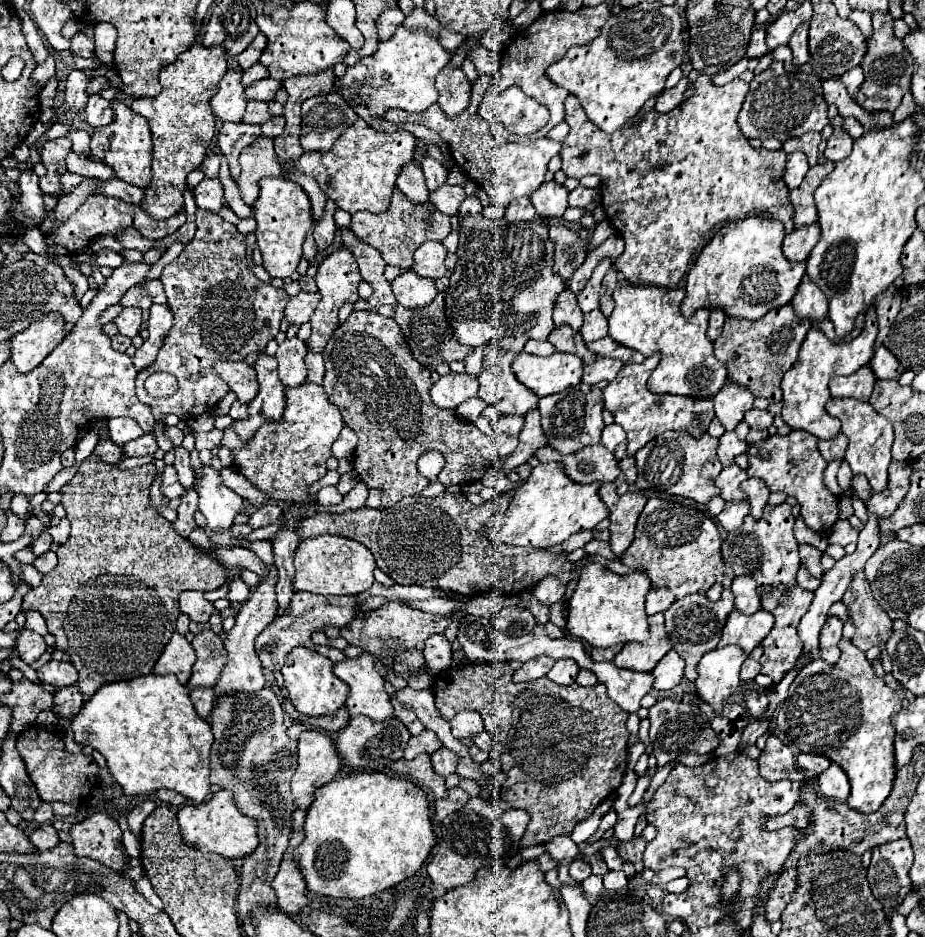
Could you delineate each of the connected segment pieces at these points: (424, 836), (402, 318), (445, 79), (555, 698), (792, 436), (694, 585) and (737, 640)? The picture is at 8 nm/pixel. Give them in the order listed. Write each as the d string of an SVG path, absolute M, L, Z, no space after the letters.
M357 773L357 775L351 775L351 777L337 777L331 783L323 785L321 789L317 789L315 791L315 801L307 809L307 819L305 819L303 831L305 831L305 839L295 849L295 861L297 861L301 873L303 873L305 881L307 881L307 887L315 889L315 893L319 893L319 895L329 895L329 897L363 899L363 897L375 895L379 891L385 891L385 889L389 889L389 887L405 881L407 877L411 877L425 863L425 859L429 857L429 853L431 853L431 849L435 845L435 833L433 833L433 827L431 827L431 821L429 821L427 793L419 785L415 785L413 781L399 779L399 777L389 777L385 773Z
M439 293L433 303L419 307L419 309L405 309L401 305L395 305L395 321L399 327L403 327L405 341L409 341L413 357L425 365L427 369L433 369L439 363L451 363L451 361L463 361L473 349L457 343L453 339L453 333L449 331L449 321L445 319L445 305L443 305L443 293Z
M451 63L445 65L445 71L441 71L437 75L435 87L439 91L439 105L441 109L455 117L461 111L465 111L465 107L469 105L469 97L471 97L471 83L467 79L467 75L463 73L461 67L455 67Z
M507 661L461 663L441 671L435 677L433 695L439 715L447 721L465 709L477 711L483 717L487 731L495 739L495 749L489 753L489 757L499 759L503 763L503 771L507 773L503 783L503 799L511 807L525 809L531 817L527 833L521 839L521 849L549 843L555 835L571 835L573 827L587 819L595 807L605 801L623 781L627 771L629 741L625 721L629 713L625 713L607 697L607 691L601 683L595 687L581 687L577 683L565 687L553 683L549 677L527 683L513 683L513 669Z
M791 431L785 437L779 437L779 435L767 437L765 441L757 443L757 449L769 453L771 459L763 461L755 455L749 455L747 475L763 479L773 493L783 491L787 495L793 495L801 505L801 517L809 529L817 533L829 531L839 519L839 507L837 507L839 499L825 487L823 471L827 467L827 461L817 451L817 439L807 431Z
M657 497L649 499L639 515L635 539L621 555L621 561L627 567L645 569L653 587L667 587L677 595L677 599L691 593L705 595L715 583L717 575L725 573L719 529L707 515L705 505L689 499L677 503Z
M733 609L723 627L723 637L719 641L719 647L739 645L743 647L745 653L751 653L769 635L773 625L775 617L765 609L759 609L753 615L745 615L739 609Z

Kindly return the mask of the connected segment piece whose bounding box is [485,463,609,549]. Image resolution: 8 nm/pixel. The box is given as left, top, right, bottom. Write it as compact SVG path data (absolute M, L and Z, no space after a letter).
M539 463L531 477L515 491L507 511L503 513L503 525L495 533L493 519L485 523L485 535L493 543L505 545L521 545L533 549L549 549L557 543L563 543L573 533L591 531L599 521L603 521L609 511L605 503L597 495L599 483L595 485L579 485L573 483L561 471L559 463Z

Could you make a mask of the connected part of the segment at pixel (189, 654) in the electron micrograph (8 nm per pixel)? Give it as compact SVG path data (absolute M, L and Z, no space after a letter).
M175 633L171 637L171 641L167 643L167 647L163 649L161 657L157 659L153 673L155 675L173 673L183 685L187 685L193 663L195 663L195 651L193 651L191 643L183 635Z

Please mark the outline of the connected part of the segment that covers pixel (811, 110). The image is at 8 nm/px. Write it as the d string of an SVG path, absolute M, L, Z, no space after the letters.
M773 61L769 69L755 75L751 89L739 113L739 127L747 139L779 139L785 143L791 137L801 137L807 131L821 131L829 123L827 103L821 91L821 79L807 73L789 73L783 63Z

